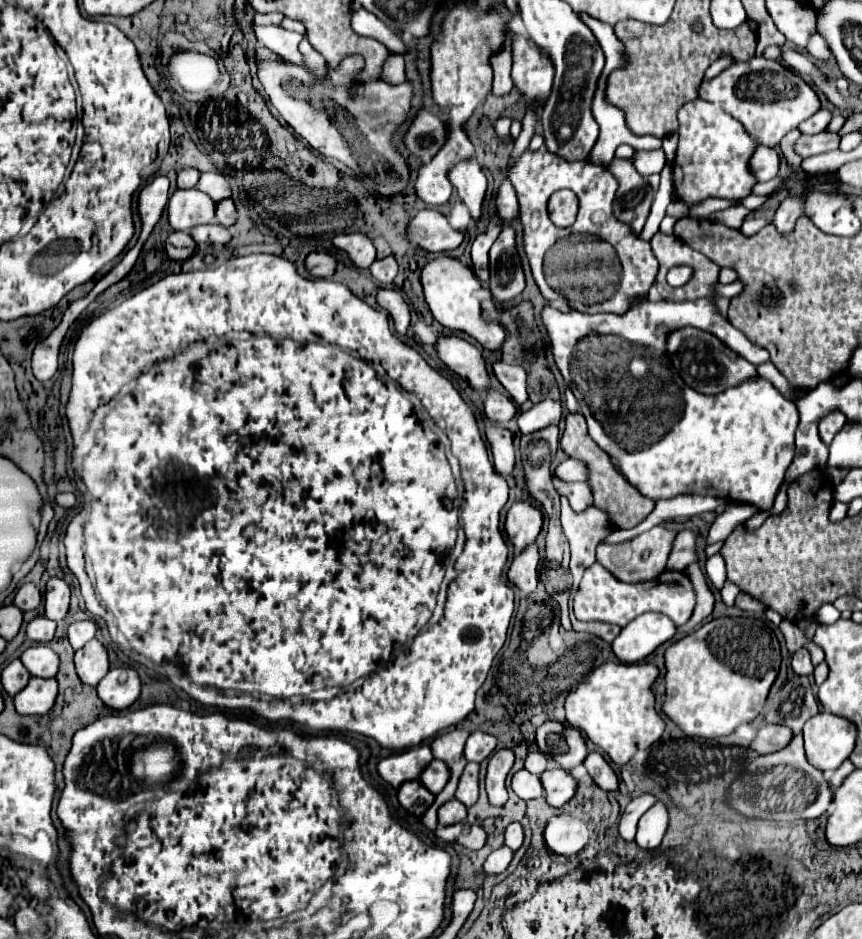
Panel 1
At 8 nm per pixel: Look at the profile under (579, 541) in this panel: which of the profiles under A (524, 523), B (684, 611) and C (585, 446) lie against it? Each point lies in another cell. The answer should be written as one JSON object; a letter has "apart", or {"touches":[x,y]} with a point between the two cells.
{"A":"apart","B":{"touches":[587,568]},"C":{"touches":[605,514]}}

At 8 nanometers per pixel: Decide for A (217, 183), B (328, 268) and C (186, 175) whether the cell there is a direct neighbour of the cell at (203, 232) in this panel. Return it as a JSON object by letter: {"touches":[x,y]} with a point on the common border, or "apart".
{"A":"apart","B":"apart","C":"apart"}

